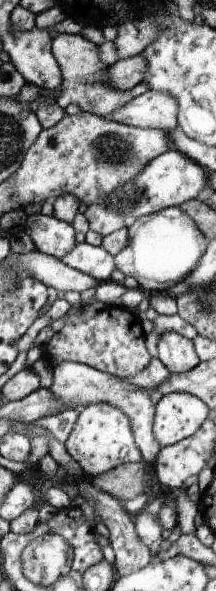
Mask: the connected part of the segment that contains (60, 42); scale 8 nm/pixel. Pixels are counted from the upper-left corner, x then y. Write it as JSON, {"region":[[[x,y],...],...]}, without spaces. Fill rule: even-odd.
{"region":[[[68,33],[54,34],[53,52],[63,73],[63,82],[60,84],[60,94],[57,103],[65,109],[68,104],[76,104],[82,111],[96,113],[99,117],[107,117],[124,108],[124,104],[132,102],[134,96],[131,90],[110,86],[106,70],[111,66],[103,63],[100,58],[100,48],[96,44],[82,37]]]}

